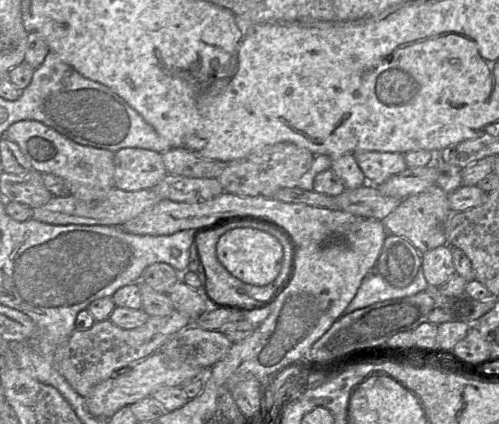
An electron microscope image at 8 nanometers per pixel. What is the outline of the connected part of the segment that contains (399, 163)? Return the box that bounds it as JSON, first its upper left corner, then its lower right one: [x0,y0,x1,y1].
[354,151,407,186]

